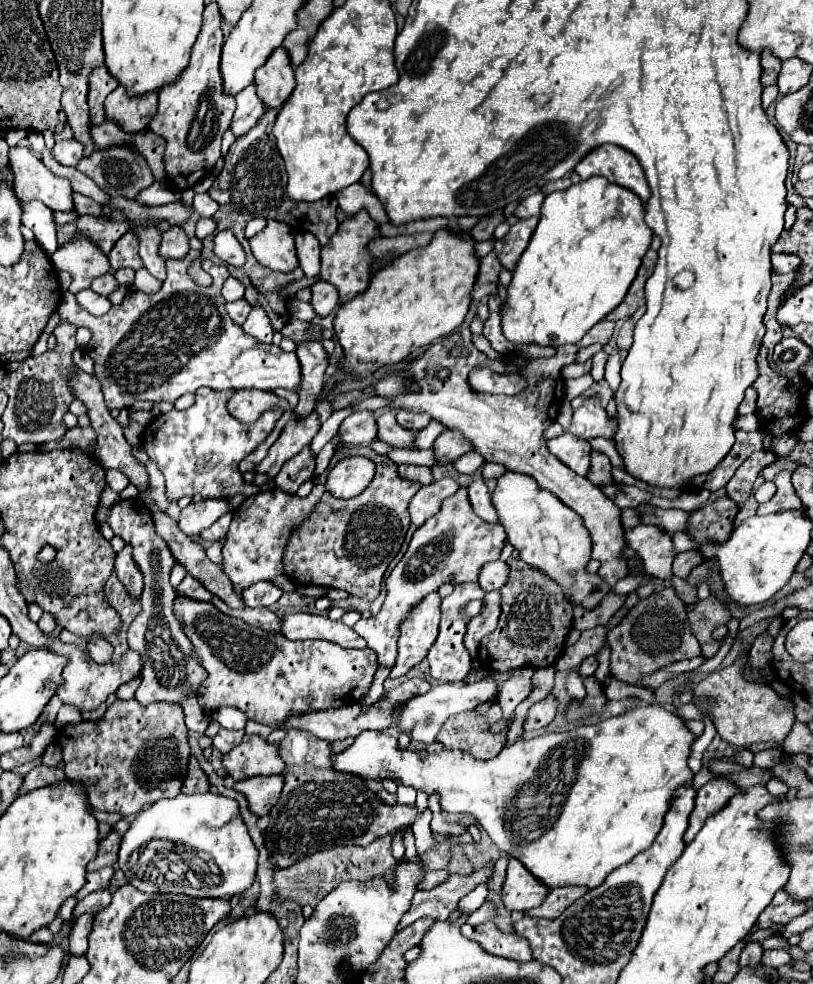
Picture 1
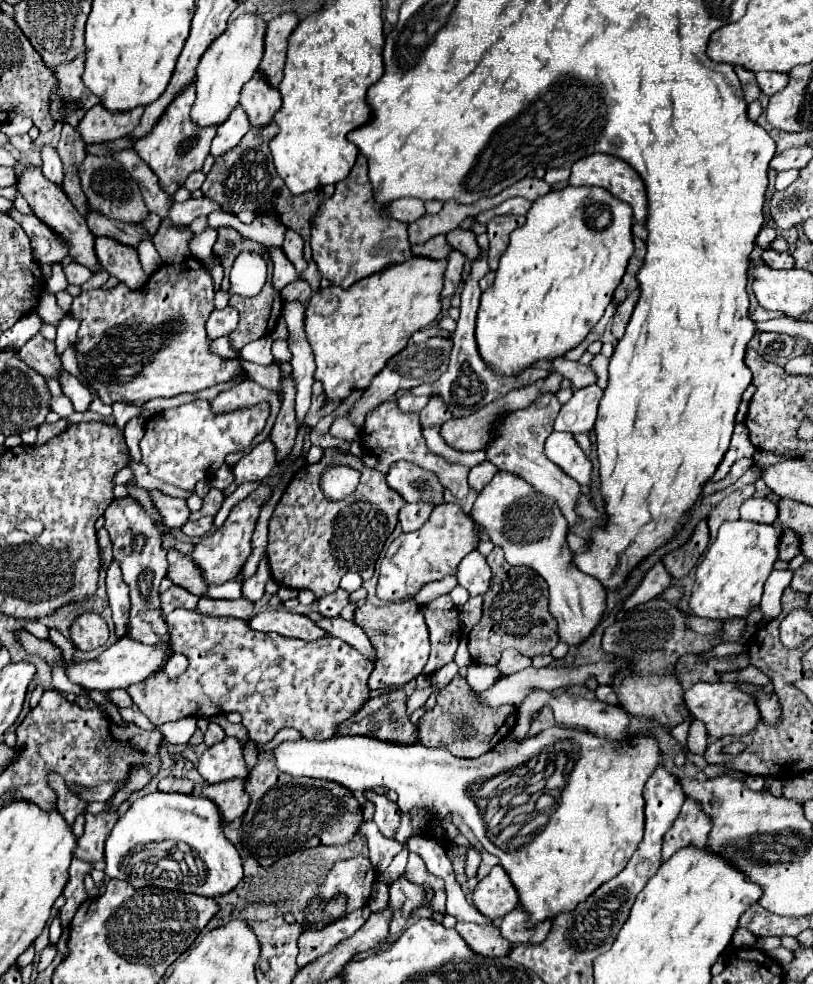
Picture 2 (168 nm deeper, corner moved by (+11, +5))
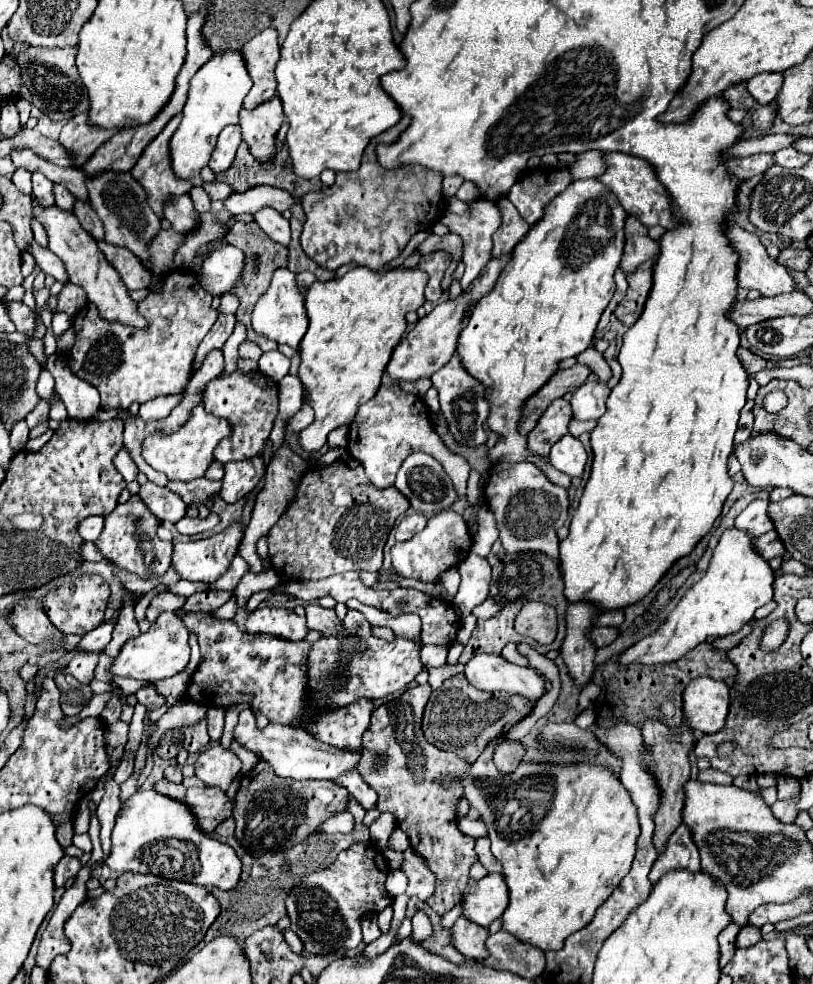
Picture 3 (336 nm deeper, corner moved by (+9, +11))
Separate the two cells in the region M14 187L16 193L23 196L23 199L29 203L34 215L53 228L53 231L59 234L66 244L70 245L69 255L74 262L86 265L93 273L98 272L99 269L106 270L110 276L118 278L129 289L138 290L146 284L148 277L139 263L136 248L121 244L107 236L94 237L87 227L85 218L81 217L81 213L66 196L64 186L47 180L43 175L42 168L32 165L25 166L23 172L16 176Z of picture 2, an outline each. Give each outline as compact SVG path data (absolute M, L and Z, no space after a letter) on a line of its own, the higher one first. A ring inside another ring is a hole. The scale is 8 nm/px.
M29 165L23 168L23 172L19 176L16 176L14 187L16 193L23 196L23 199L29 203L34 215L53 228L53 231L59 234L66 244L70 245L69 255L74 259L74 262L86 265L93 273L98 272L100 265L94 249L95 237L89 231L85 218L81 217L81 213L66 196L64 186L47 180L39 166Z
M99 236L95 237L94 249L100 269L118 278L129 289L138 290L146 284L148 277L139 263L136 248Z

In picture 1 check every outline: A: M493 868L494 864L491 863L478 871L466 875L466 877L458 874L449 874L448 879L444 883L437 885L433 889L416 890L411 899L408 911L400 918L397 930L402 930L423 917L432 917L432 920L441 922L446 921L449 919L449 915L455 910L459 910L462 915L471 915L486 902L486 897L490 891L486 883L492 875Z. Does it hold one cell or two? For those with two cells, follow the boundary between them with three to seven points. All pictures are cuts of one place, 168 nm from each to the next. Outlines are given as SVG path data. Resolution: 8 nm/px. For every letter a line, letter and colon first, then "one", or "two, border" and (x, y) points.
A: two, border (485, 883), (480, 882), (468, 892), (457, 903), (457, 909)

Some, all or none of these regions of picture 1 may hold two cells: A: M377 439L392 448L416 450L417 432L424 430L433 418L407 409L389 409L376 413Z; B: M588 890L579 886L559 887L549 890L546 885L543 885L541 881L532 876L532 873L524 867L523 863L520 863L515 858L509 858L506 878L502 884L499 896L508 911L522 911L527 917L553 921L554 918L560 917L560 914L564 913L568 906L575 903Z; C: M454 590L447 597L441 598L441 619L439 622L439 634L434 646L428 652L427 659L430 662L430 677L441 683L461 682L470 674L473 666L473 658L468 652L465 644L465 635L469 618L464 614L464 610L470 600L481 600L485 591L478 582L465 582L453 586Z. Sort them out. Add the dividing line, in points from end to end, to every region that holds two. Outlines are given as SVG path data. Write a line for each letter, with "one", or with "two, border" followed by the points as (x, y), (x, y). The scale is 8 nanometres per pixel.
A: two, border (397, 410), (397, 421), (405, 428), (417, 431)
B: two, border (549, 890), (539, 904), (524, 913)
C: one

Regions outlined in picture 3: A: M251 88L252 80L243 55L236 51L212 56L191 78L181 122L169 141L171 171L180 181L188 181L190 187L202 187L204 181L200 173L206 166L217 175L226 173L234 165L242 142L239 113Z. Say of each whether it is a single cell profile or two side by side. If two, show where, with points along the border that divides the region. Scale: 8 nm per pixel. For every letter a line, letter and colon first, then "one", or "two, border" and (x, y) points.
A: two, border (237, 125), (227, 125), (218, 134), (208, 165)

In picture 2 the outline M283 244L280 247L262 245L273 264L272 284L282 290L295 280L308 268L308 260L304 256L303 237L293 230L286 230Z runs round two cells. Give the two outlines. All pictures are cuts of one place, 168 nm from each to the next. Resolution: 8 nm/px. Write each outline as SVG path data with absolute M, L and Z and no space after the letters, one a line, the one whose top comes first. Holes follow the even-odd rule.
M286 230L283 244L280 246L290 260L298 275L301 275L308 268L308 260L304 256L303 237L293 230Z
M262 245L262 247L269 253L273 264L272 284L275 288L282 290L287 284L300 280L300 275L297 274L292 262L287 259L285 252L282 252L282 248L267 245Z

